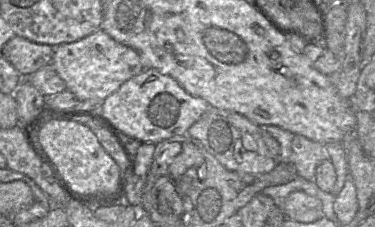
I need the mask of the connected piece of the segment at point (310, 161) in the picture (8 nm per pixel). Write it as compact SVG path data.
M260 126L273 136L280 145L278 163L290 163L296 168L298 177L314 181L317 166L329 159L326 146L302 135L278 126Z

